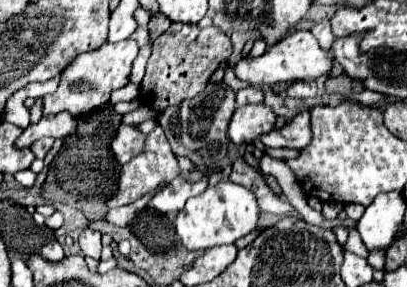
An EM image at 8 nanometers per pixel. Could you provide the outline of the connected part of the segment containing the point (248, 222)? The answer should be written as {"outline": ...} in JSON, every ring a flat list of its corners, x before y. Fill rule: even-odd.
{"outline":[[225,179,215,187,207,187,203,195,187,199,187,205,183,207,183,211,177,213,177,219,173,225,181,243,189,251,199,251,199,249,211,249,223,243,235,243,237,239,245,237,255,229,257,217,259,217,259,207,257,207,255,195,245,187]]}

